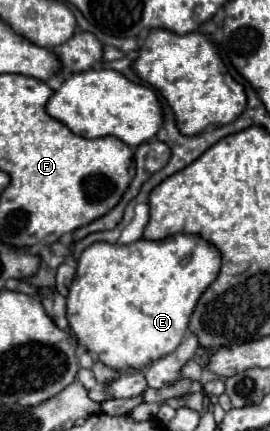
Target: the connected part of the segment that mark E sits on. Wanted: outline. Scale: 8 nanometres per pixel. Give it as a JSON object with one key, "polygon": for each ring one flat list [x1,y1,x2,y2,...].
{"polygon":[[174,234,164,240,138,240,132,244,110,244,96,242,88,246,76,268,70,294,66,298,66,318,70,330,76,334,78,342,98,354,98,360,110,368,146,368,150,362,172,354,186,330,190,316,206,292,206,288,216,280,222,266,220,250,196,234]]}

